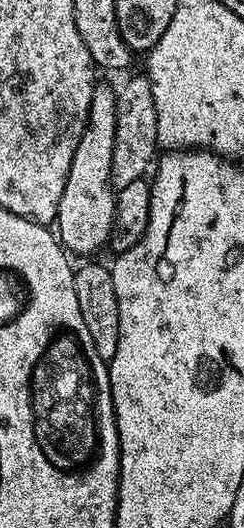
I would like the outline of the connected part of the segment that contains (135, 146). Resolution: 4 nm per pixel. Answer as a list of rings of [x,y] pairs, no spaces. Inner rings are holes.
[[[145,76],[130,78],[122,87],[117,87],[116,93],[118,95],[116,100],[116,148],[110,180],[115,187],[119,187],[132,184],[132,180],[137,178],[146,178],[148,171],[155,165],[160,147],[156,128],[156,108],[152,100],[152,84],[149,78]]]

